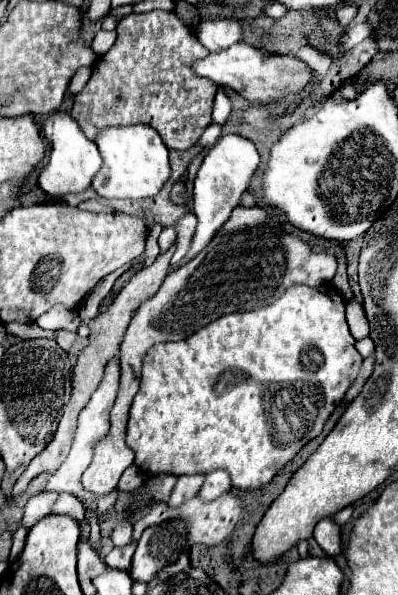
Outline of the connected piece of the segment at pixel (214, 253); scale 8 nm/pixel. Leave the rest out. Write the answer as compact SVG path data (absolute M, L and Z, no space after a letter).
M237 206L225 226L215 234L211 244L185 266L171 272L171 276L163 280L157 294L143 302L133 314L119 348L121 380L111 410L111 430L95 446L93 462L83 472L83 488L93 494L109 494L111 490L115 490L123 470L133 464L135 454L125 444L127 416L129 406L139 390L139 378L135 374L141 372L141 360L151 346L159 342L187 338L187 316L189 334L193 334L225 314L263 308L275 302L293 284L321 286L335 276L335 270L335 256L315 254L305 242L285 234L281 230L281 218L277 214L269 214L267 210L261 210L257 206Z

